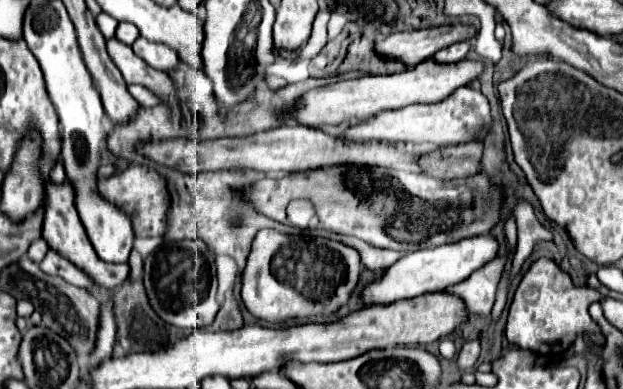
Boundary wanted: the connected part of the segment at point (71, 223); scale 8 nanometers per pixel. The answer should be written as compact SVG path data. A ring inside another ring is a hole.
M66 179L60 185L46 185L46 215L44 215L44 231L42 237L44 241L50 245L52 251L66 255L66 259L70 263L76 263L76 267L82 267L84 273L88 273L90 279L94 279L96 285L106 287L106 289L114 289L118 285L122 285L130 273L128 265L112 265L112 263L104 263L102 259L98 259L98 255L94 253L92 243L88 241L88 235L84 231L84 225L80 223L80 217L76 215L76 207L74 207L74 189L72 183Z

